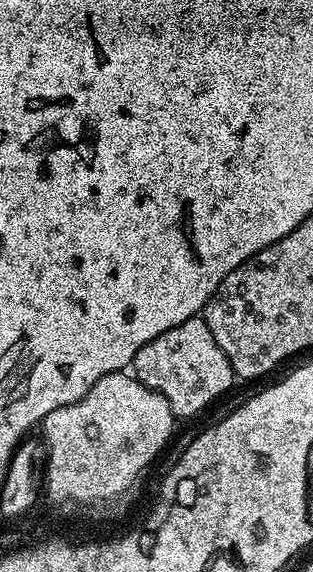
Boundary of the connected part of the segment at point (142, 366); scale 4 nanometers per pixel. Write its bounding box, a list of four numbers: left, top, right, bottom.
[130,315,234,419]

